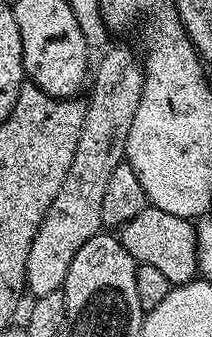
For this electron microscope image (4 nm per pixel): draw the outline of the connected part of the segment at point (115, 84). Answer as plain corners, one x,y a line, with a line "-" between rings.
113,46
100,60
99,67
96,70
94,67
93,81
90,83
91,98
86,99
85,124
81,128
81,140
77,140
77,152
73,152
73,164
57,191
57,196
53,196
53,204
49,204
49,212
45,212
45,220
41,220
41,228
35,234
33,244
29,248
25,286
28,291
32,290
35,298
54,290
62,290
63,281
69,272
69,264
73,256
77,256
81,244
85,244
94,234
104,229
101,203
105,201
105,187
109,184
109,176
113,176
113,168
124,165
125,162
125,144
129,140
129,127
133,125
133,115
137,113
143,99
143,64
137,54
135,58
129,47

